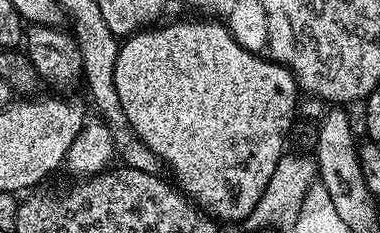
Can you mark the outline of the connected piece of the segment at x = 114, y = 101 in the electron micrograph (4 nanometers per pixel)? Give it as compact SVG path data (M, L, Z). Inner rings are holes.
M84 37L81 39L80 45L86 85L88 84L90 88L90 98L94 101L95 108L102 113L99 114L101 121L105 122L110 131L110 142L114 146L114 158L128 168L140 168L140 172L158 174L160 160L146 147L144 140L140 140L140 136L136 136L136 132L128 124L128 116L124 116L124 108L120 104L120 96L116 92L114 65L118 55L118 46L110 42L94 43L92 39Z

